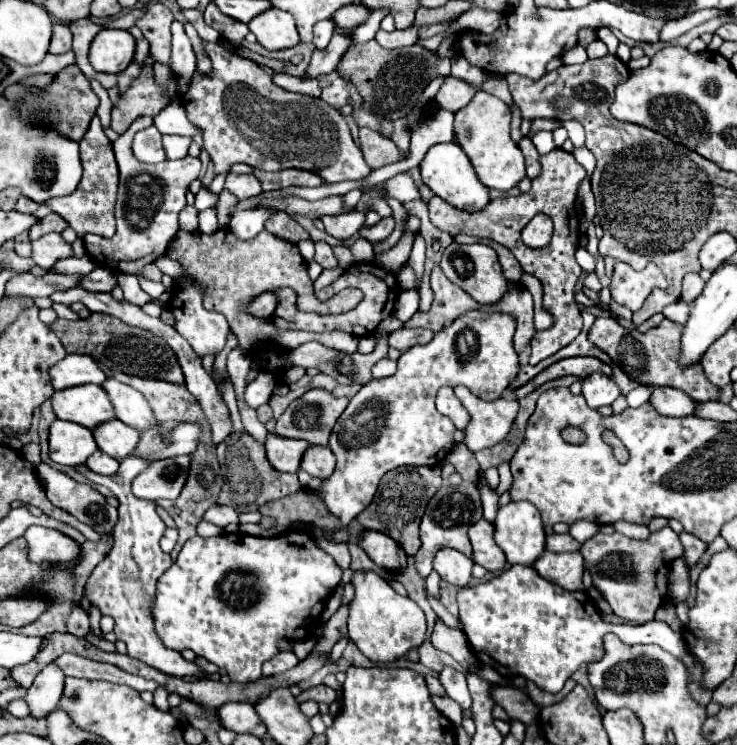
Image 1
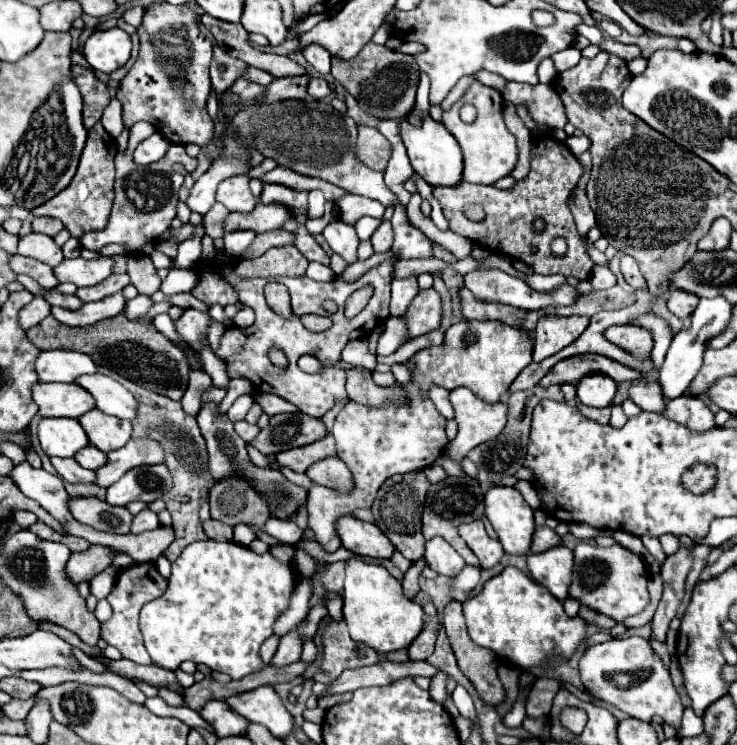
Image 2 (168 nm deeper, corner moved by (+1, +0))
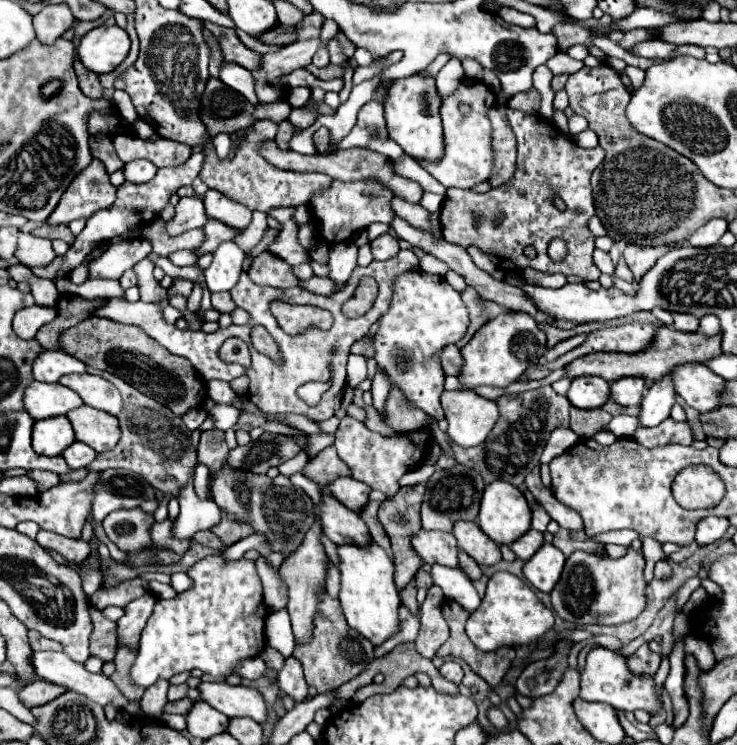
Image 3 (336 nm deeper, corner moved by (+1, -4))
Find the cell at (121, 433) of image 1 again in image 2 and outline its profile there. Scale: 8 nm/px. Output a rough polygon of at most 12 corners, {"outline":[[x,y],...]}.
{"outline":[[99,409],[81,415],[89,443],[103,453],[121,449],[131,421]]}

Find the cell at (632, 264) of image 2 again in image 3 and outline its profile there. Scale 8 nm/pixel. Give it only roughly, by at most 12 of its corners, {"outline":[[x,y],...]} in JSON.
{"outline":[[635,247],[623,251],[635,281],[667,253],[669,247]]}

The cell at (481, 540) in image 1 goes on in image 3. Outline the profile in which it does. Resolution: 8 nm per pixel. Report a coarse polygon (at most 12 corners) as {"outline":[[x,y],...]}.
{"outline":[[457,521],[459,547],[479,565],[495,565],[501,551],[473,521]]}

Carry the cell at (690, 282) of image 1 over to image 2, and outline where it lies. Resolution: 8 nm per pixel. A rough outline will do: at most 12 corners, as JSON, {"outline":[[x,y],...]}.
{"outline":[[671,291],[667,307],[679,319],[693,313],[699,299]]}

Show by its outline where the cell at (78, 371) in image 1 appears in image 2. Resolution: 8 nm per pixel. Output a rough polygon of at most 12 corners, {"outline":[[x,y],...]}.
{"outline":[[41,351],[39,381],[71,383],[97,365],[77,351]]}

